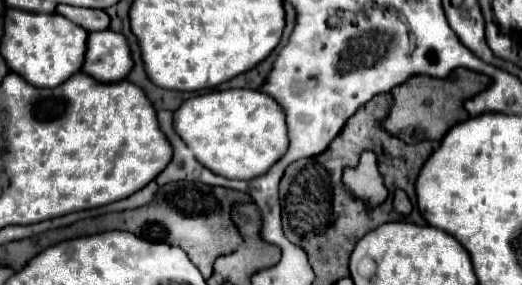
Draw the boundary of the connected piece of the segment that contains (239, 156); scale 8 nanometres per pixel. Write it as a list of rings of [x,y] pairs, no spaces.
[[[247,88],[215,90],[185,100],[173,114],[173,128],[205,168],[237,180],[265,174],[289,144],[281,106],[271,96]]]

